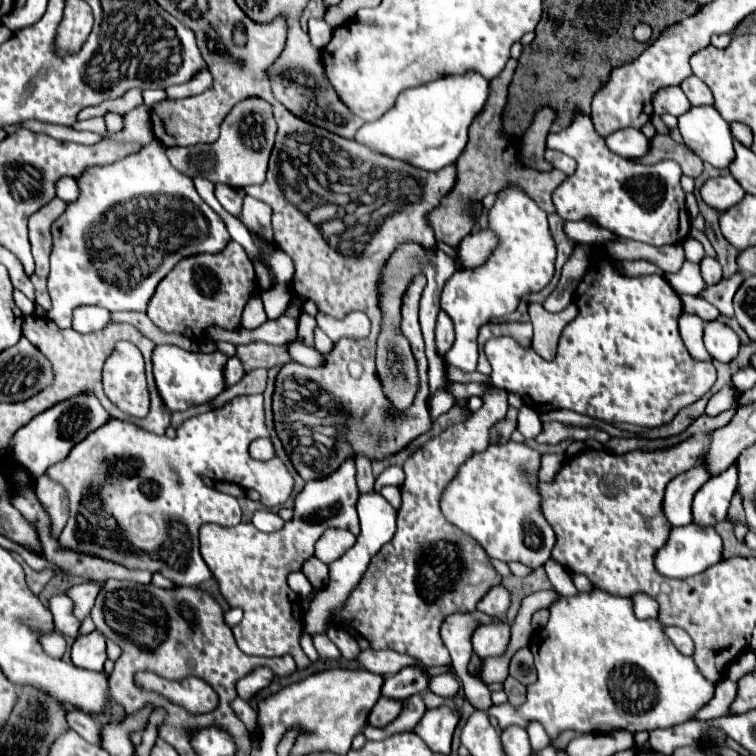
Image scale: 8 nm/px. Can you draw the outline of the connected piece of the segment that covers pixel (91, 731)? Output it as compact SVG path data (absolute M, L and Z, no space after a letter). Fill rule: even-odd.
M66 710L66 722L70 724L72 730L76 730L84 740L98 744L98 726L92 716L80 712L80 710Z

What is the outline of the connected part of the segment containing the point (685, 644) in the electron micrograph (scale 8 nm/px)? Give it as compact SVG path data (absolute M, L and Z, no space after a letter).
M664 628L664 632L684 656L692 656L694 654L694 642L682 628Z

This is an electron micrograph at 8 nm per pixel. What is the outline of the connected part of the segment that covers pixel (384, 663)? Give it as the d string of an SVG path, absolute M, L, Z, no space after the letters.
M372 648L362 650L358 662L362 662L364 668L380 676L392 676L394 672L400 672L402 668L408 666L422 666L422 662L412 658L410 654L402 654L394 650L372 650Z

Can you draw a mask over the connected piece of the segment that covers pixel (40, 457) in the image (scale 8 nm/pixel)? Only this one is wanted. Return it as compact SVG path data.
M78 396L76 400L64 400L56 406L52 406L48 412L42 412L40 416L36 416L32 422L22 426L14 434L14 438L10 440L10 446L8 446L10 458L18 466L26 468L34 478L38 478L46 472L46 468L64 460L74 444L84 440L92 430L96 430L108 418L110 418L108 412L104 412L104 408L100 406L100 402L94 396Z

